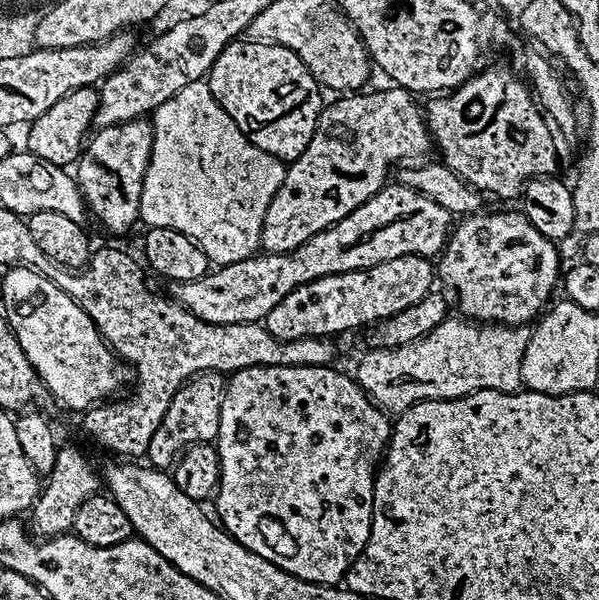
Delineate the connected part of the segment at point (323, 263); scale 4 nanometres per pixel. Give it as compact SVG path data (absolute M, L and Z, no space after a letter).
M388 184L365 204L349 212L349 216L327 230L317 232L317 236L288 254L263 252L228 266L220 266L192 282L170 283L169 294L180 306L193 312L193 316L214 326L263 322L267 314L273 312L285 296L289 296L289 292L318 278L368 270L382 262L410 254L438 255L446 247L452 229L453 215L441 204L409 187Z

